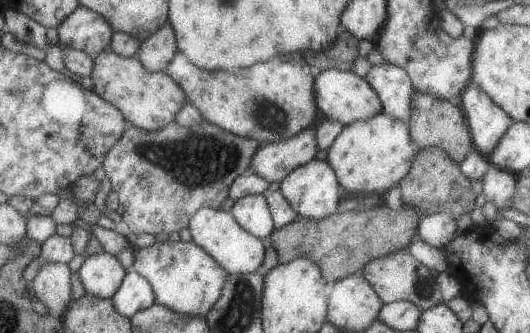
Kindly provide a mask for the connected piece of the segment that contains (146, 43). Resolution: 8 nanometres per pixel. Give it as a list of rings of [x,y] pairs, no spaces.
[[[168,20],[158,32],[140,43],[136,57],[148,72],[164,73],[177,52],[175,30]]]

